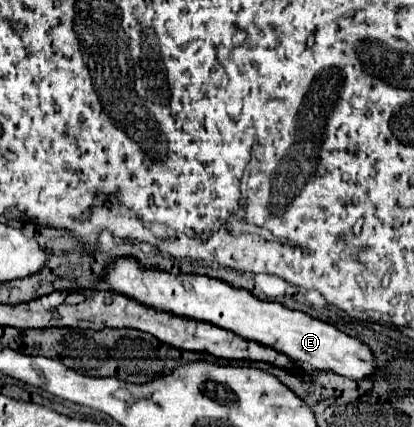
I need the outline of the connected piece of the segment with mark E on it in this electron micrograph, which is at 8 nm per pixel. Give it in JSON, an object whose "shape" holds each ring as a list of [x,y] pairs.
{"shape":[[[132,257],[116,259],[108,267],[106,289],[118,291],[134,301],[140,301],[148,307],[170,311],[180,317],[190,317],[198,321],[214,323],[222,329],[234,331],[244,339],[252,339],[276,351],[282,351],[290,359],[304,365],[308,371],[332,371],[336,375],[348,377],[352,381],[372,379],[376,375],[376,361],[366,343],[356,337],[350,337],[330,323],[318,321],[302,311],[290,311],[274,301],[260,301],[244,289],[226,285],[224,281],[210,279],[204,275],[170,275],[166,271],[142,269]]]}

